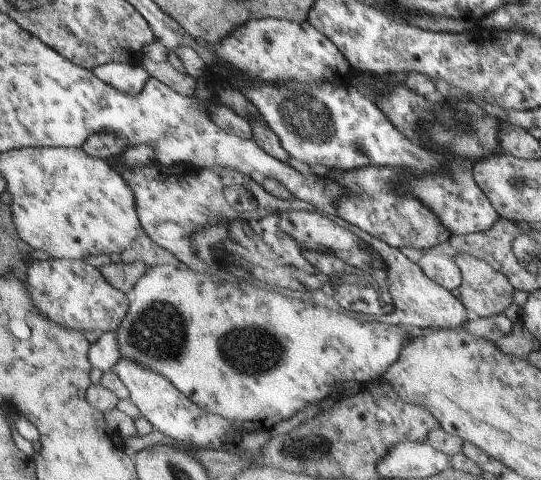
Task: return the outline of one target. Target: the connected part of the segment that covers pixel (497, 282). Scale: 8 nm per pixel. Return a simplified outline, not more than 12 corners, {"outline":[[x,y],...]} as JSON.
{"outline":[[470,255],[462,271],[460,300],[476,317],[503,314],[513,301],[508,277]]}

